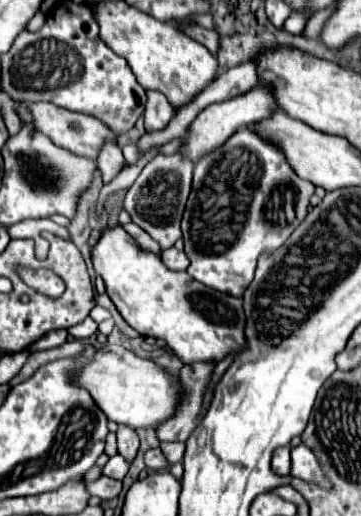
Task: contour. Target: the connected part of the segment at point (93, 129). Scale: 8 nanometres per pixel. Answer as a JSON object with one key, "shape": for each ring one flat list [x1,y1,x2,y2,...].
{"shape":[[42,102,42,104,26,104,28,112,30,112,30,120,36,124,38,130,46,132,46,136,50,136,50,140,78,156,86,156,86,158,92,158,96,160,102,152,102,146,106,142,112,142,112,144,118,144,118,134,106,126,102,120,94,118,94,116,88,116,88,114,80,114,80,112,70,112,66,108,60,108,60,106,54,106,50,102]]}

